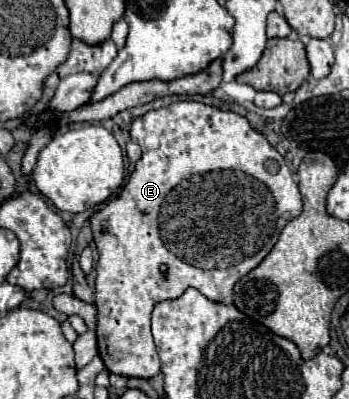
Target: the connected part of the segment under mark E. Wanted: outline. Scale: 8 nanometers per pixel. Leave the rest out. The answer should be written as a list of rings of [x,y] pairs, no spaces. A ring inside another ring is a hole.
[[[174,102],[166,108],[160,110],[150,110],[148,114],[132,120],[130,124],[130,136],[134,142],[140,144],[142,148],[142,158],[136,162],[134,172],[128,178],[128,184],[124,186],[124,190],[120,192],[118,198],[110,200],[102,210],[94,212],[90,216],[90,226],[93,234],[93,242],[96,242],[98,248],[98,264],[96,264],[96,308],[98,308],[98,328],[96,328],[96,336],[98,336],[98,354],[104,360],[106,368],[114,374],[120,376],[138,376],[138,378],[154,378],[160,372],[160,358],[156,352],[156,346],[152,342],[152,334],[150,334],[150,312],[152,306],[156,302],[168,300],[168,298],[178,298],[182,296],[182,292],[186,288],[198,288],[204,296],[208,296],[210,300],[228,300],[232,294],[234,284],[248,274],[250,270],[254,270],[272,250],[272,246],[276,244],[280,230],[302,212],[302,196],[298,192],[298,184],[292,178],[292,172],[288,170],[284,158],[268,144],[268,140],[254,132],[252,126],[248,124],[248,120],[244,116],[238,116],[234,112],[228,110],[220,110],[214,106],[206,106],[200,102]],[[160,264],[166,266],[166,272],[160,270]]]

